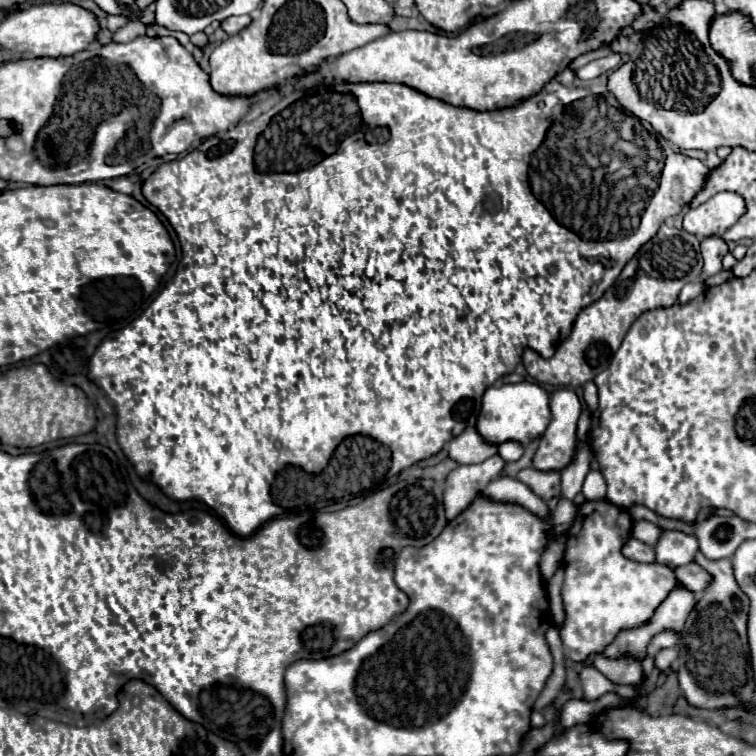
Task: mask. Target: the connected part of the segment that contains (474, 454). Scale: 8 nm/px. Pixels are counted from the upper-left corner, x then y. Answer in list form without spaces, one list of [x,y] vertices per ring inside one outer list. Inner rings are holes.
[[[466,428],[460,436],[449,442],[448,457],[457,464],[476,464],[494,456],[498,450],[492,444],[486,444],[476,428]]]

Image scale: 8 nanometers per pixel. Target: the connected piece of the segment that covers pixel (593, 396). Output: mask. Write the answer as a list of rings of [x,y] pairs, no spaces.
[[[586,382],[584,384],[584,402],[586,402],[586,406],[590,410],[598,408],[598,390],[596,390],[594,382]]]

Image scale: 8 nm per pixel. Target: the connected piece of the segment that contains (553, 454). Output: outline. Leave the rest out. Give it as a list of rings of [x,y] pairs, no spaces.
[[[560,388],[550,398],[552,422],[540,438],[534,456],[538,470],[562,470],[576,450],[576,428],[582,412],[578,396],[570,388]]]

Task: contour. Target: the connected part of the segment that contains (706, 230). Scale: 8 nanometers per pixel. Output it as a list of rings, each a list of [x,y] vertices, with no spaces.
[[[720,192],[684,216],[684,230],[696,234],[700,240],[710,236],[722,238],[724,232],[744,216],[744,210],[746,206],[740,194]]]

